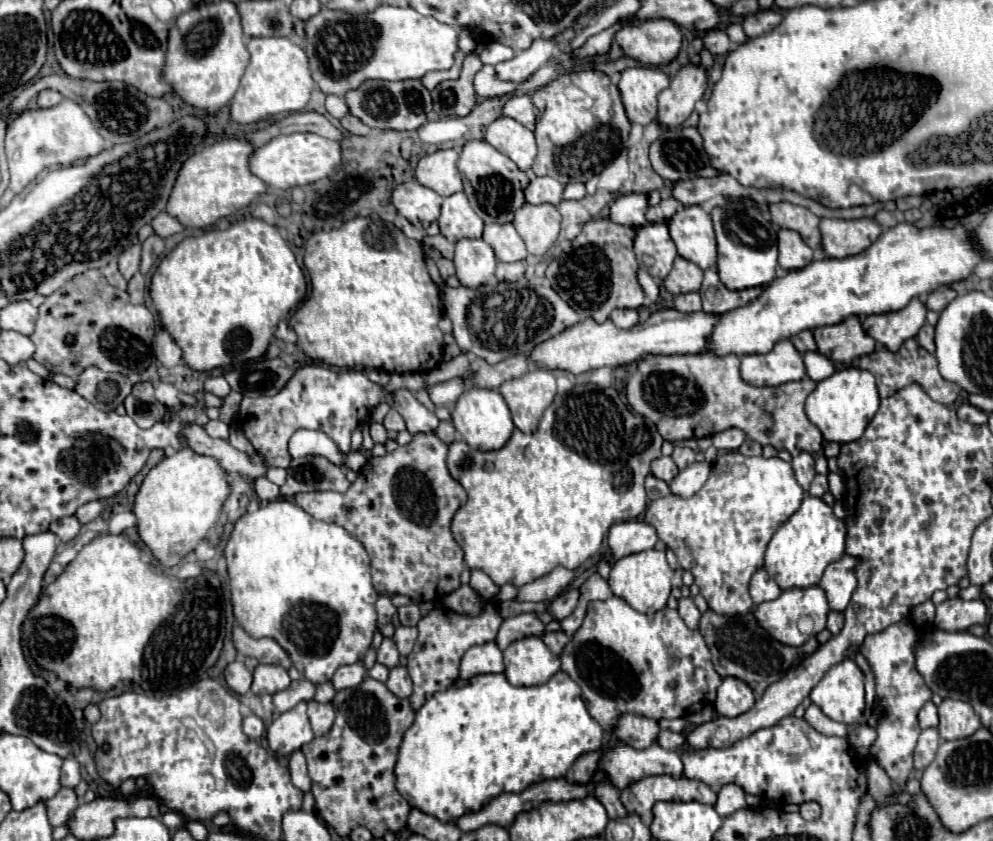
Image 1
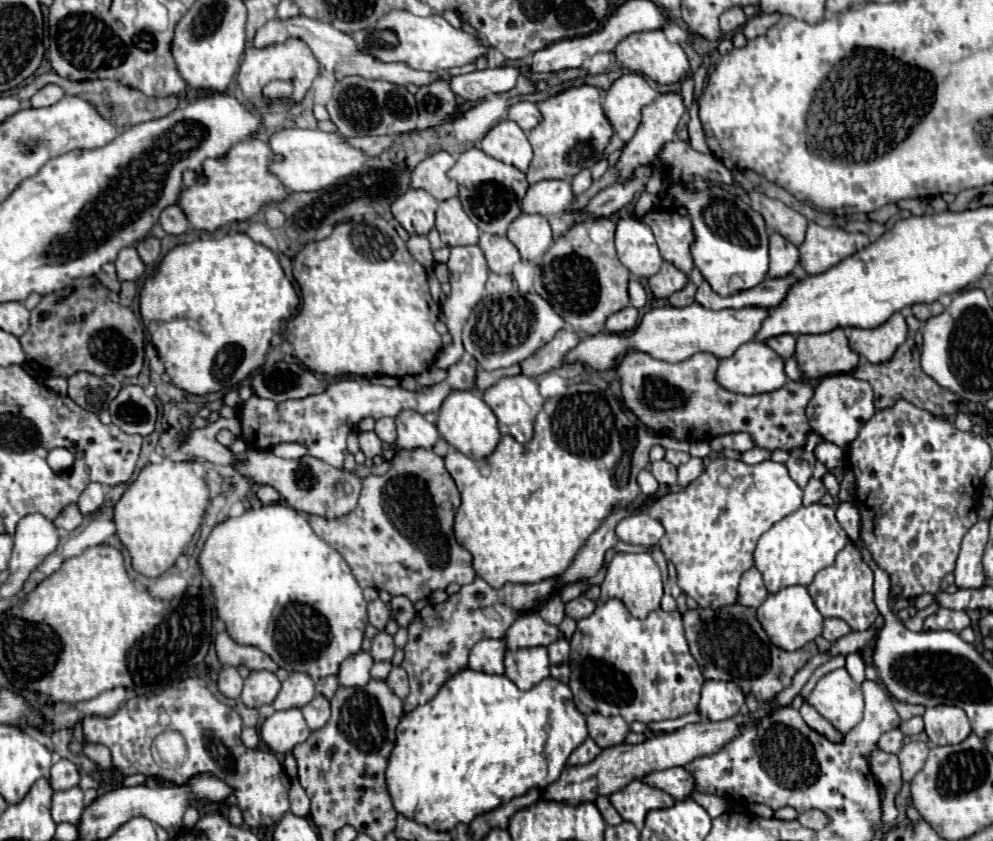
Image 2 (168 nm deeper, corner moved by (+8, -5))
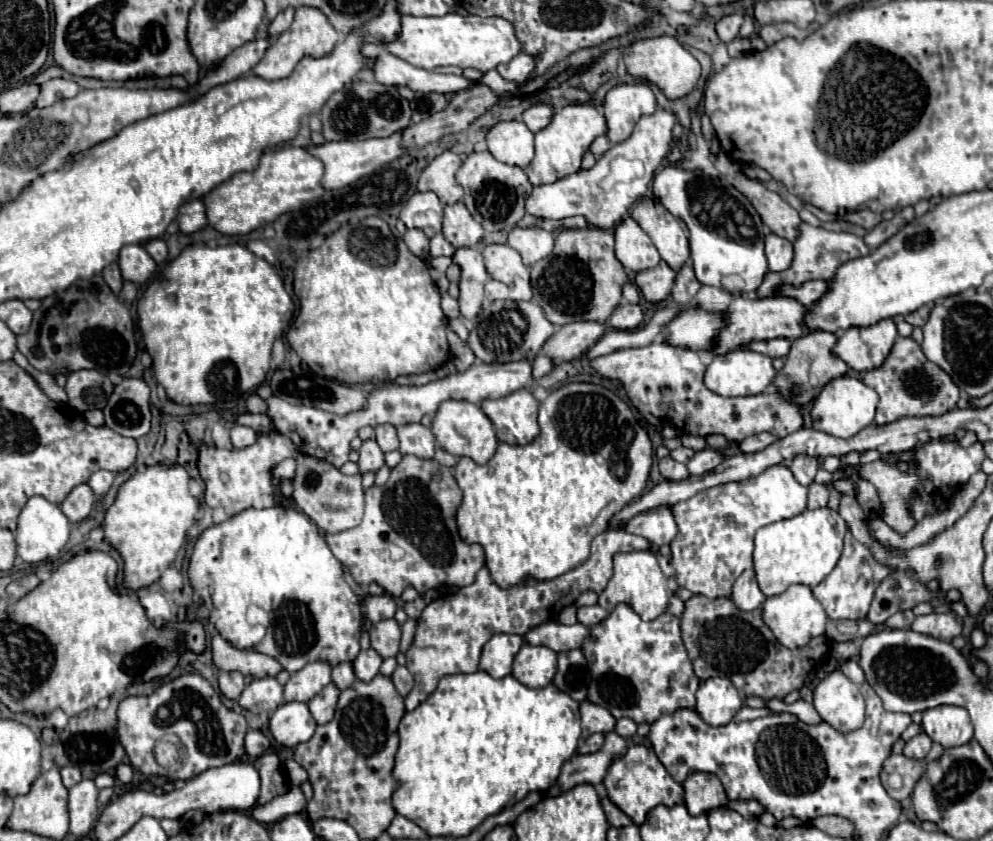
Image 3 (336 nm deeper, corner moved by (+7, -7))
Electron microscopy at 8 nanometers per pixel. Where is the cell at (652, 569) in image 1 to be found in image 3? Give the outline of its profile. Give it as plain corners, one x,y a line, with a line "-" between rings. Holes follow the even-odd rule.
639,550
639,552
627,552
627,554
615,554
613,556
613,576
607,584
607,588
599,594
599,606
611,612
617,604
625,602
629,604
635,614
641,616
641,620
653,620
659,614
667,610
667,578
663,576
659,562
651,550

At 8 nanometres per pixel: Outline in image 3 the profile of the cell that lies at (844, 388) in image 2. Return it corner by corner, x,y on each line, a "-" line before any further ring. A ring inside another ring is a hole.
839,376
831,380
821,394
813,400
813,410
811,410
811,420
813,428
821,430
825,434
837,436
837,438
849,438
867,428
873,418
875,418
875,408
877,408
879,396
873,392
873,388
865,386
859,378
855,376

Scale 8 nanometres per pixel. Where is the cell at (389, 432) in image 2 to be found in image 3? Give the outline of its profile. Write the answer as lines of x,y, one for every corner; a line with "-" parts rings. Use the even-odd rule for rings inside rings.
391,424
377,426
375,430
377,430
377,442
379,442
379,446
381,446
383,452
389,452
389,450
397,450
399,448
397,430

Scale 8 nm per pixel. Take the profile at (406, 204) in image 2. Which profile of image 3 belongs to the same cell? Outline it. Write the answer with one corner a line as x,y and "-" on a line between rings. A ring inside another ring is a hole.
415,192
409,202
403,206
399,218
405,222
405,226
419,228
425,232
425,236
435,236
441,232
441,218
443,218
443,206
439,204
437,194
433,192

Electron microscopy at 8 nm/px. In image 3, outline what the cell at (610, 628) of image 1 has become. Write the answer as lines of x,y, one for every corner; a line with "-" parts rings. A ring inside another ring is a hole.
617,604
601,624
589,630
589,636
581,644
581,652
591,672
587,700
607,708
615,718
653,724
679,708
695,708
699,678
683,646
679,618
669,612
651,622
643,622
633,608

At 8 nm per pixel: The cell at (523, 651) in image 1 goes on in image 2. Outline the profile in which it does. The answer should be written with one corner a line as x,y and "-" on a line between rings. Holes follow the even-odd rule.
544,646
508,650
504,664
506,664
506,676
520,690
530,690
532,686
550,676
548,652

